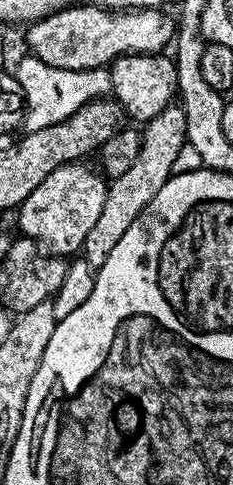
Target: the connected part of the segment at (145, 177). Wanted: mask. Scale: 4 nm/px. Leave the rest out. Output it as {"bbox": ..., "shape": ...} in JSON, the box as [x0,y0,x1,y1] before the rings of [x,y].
{"bbox":[81,104,187,271],"shape":[[[171,104],[165,111],[161,111],[161,115],[146,122],[142,126],[141,132],[143,142],[136,162],[133,163],[133,167],[129,167],[129,171],[125,171],[125,175],[114,178],[108,184],[105,207],[101,207],[101,215],[98,217],[96,225],[93,226],[93,231],[89,231],[89,235],[85,235],[81,257],[82,260],[89,262],[91,268],[96,271],[102,267],[105,259],[109,259],[109,251],[113,251],[113,247],[117,247],[121,235],[125,235],[125,231],[129,231],[133,219],[137,219],[137,215],[141,215],[141,211],[145,211],[145,207],[151,202],[153,195],[157,195],[157,191],[161,191],[163,184],[176,172],[175,164],[178,163],[183,149],[185,153],[187,145],[187,120],[182,104]]]}

